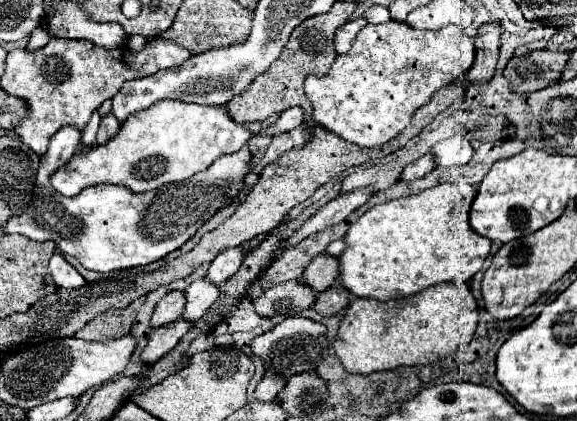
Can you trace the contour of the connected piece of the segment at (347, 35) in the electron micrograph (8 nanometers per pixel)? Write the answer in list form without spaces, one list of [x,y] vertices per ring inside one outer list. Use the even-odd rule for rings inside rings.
[[[357,18],[357,20],[345,22],[345,24],[337,30],[337,34],[335,34],[335,50],[337,50],[337,54],[347,54],[347,52],[349,52],[351,44],[353,44],[353,40],[355,40],[355,36],[357,36],[357,32],[359,32],[363,26],[367,26],[367,20],[365,20],[365,18]]]

